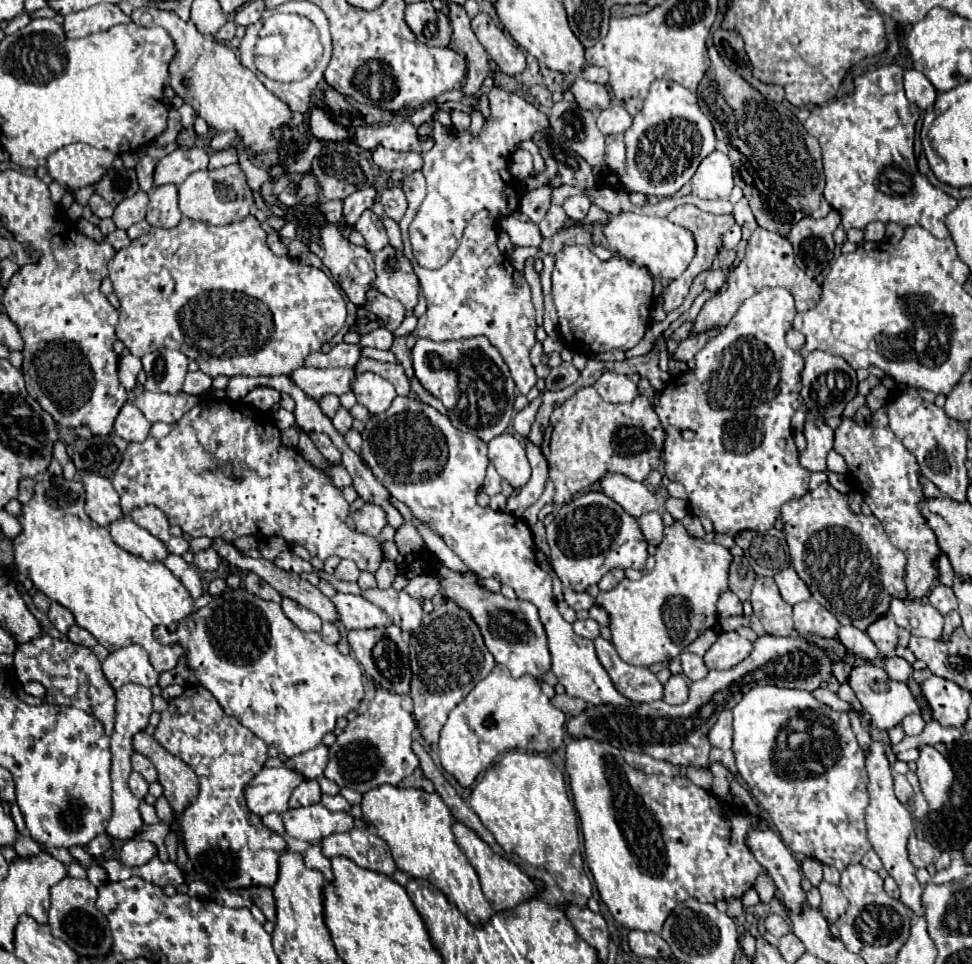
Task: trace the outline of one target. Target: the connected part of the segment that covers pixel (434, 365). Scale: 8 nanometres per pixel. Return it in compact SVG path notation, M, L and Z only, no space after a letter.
M486 336L446 342L418 338L412 348L412 362L416 378L432 396L442 400L448 410L448 418L456 428L472 432L484 442L506 432L514 416L516 386L498 348L494 348Z

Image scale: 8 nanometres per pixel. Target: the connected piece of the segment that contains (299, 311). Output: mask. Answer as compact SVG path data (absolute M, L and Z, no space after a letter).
M246 216L244 220L236 224L226 224L226 226L210 226L206 222L194 222L190 218L182 218L176 228L164 230L164 228L152 228L146 236L132 240L128 248L122 248L116 252L116 256L108 262L108 278L112 280L114 292L120 300L120 320L116 326L116 338L124 342L124 346L134 354L134 356L144 356L146 352L154 352L160 348L174 348L184 352L190 360L198 362L200 370L208 376L258 376L258 374L290 374L292 370L300 368L304 358L310 352L316 352L322 348L324 342L330 342L344 326L346 322L346 300L340 292L340 288L318 268L302 266L294 262L290 257L276 256L268 246L266 246L266 232L260 228L260 222L254 216Z

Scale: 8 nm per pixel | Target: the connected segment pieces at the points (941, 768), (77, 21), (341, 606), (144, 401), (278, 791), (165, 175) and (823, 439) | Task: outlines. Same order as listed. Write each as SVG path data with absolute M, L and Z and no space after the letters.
M932 746L920 748L918 758L918 778L922 794L932 812L944 808L950 800L950 788L954 780L954 772L948 760Z
M96 4L80 12L64 16L64 32L68 38L84 38L94 32L108 30L116 24L128 24L130 18L114 4Z
M336 594L332 598L340 612L340 622L348 630L364 630L364 628L384 628L390 624L388 616L384 616L382 608L376 608L372 602L354 594Z
M142 392L136 402L138 410L146 416L146 420L172 424L184 416L186 410L198 404L198 396L190 396L184 392L178 394L162 394L162 392Z
M286 766L280 768L262 768L246 786L248 808L258 814L278 812L284 814L288 810L288 800L294 788L298 788L306 778Z
M176 148L172 154L164 156L154 174L154 185L182 184L190 172L206 170L208 168L208 152L202 148L188 148L180 150Z
M806 420L804 436L808 446L800 454L800 464L808 472L826 472L826 454L832 450L834 430L822 420Z

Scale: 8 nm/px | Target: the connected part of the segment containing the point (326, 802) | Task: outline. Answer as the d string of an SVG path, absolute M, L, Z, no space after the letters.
M322 794L322 806L326 806L328 810L344 810L344 812L350 812L350 804L340 796L328 796L328 794Z

